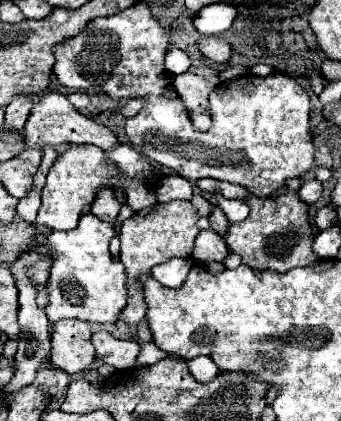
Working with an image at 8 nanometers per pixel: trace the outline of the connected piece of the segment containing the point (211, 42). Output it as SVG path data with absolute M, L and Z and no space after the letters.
M206 36L200 40L200 52L210 60L210 62L216 62L216 64L224 64L230 60L230 44L222 38L216 38L216 36Z

